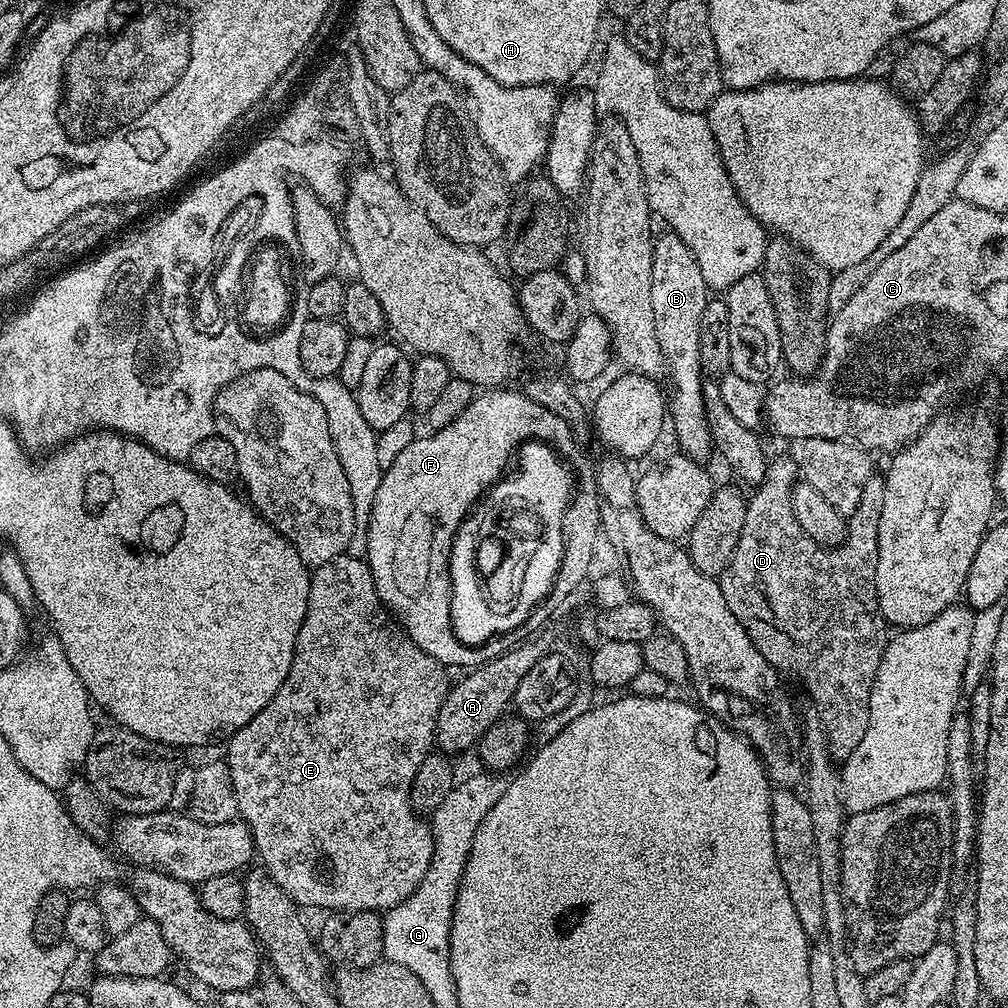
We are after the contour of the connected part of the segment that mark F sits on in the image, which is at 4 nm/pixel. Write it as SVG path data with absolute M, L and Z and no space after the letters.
M497 386L476 394L462 414L454 418L444 429L433 431L430 436L422 435L410 442L390 467L384 470L384 477L374 497L374 506L368 519L368 569L374 578L378 598L392 613L404 633L413 640L430 658L439 664L457 664L461 670L471 670L485 664L509 649L515 648L517 637L504 634L479 646L464 644L452 629L452 544L456 532L464 519L477 507L478 501L497 480L509 471L521 444L539 442L547 444L553 452L569 458L576 452L578 438L572 427L558 414L538 406L522 390L511 392L508 386Z

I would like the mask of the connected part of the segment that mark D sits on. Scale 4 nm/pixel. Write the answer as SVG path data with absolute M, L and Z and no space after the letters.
M780 456L777 460L775 457L769 463L766 478L753 491L756 493L747 497L745 522L742 525L741 537L738 538L737 548L734 550L729 564L724 572L718 576L718 579L722 590L722 598L726 598L726 606L730 608L730 614L744 627L746 634L750 634L750 638L756 649L762 654L762 658L766 658L766 662L770 662L773 668L777 670L789 668L800 679L801 686L808 691L808 696L812 699L813 706L816 707L817 713L815 712L815 715L819 719L820 727L824 729L824 734L828 737L828 751L832 753L837 761L843 762L856 749L858 742L862 742L862 738L866 735L866 726L870 726L870 694L876 681L878 666L882 662L882 654L886 643L886 635L884 636L886 621L880 613L878 598L876 597L876 567L878 566L879 554L878 522L882 522L884 476L873 474L866 482L866 486L862 486L862 502L858 502L858 510L854 510L854 514L847 517L844 538L835 546L814 542L814 538L810 538L806 534L806 530L802 530L802 526L798 526L792 509L792 486L797 476L798 464L793 457L792 460L788 456Z

